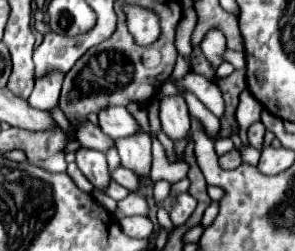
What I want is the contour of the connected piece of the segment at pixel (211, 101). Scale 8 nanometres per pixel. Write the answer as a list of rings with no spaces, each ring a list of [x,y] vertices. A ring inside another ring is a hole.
[[[192,71],[187,73],[187,77],[174,83],[179,87],[187,87],[189,91],[193,91],[195,95],[197,95],[197,99],[213,113],[213,115],[217,115],[217,117],[223,117],[225,115],[225,99],[223,99],[223,95],[221,95],[221,89],[215,85],[215,83],[211,83],[211,81],[207,81],[205,77],[201,74],[192,74]]]

